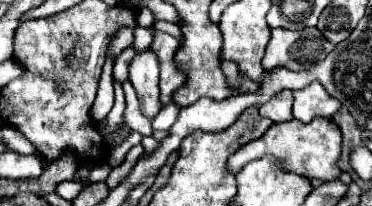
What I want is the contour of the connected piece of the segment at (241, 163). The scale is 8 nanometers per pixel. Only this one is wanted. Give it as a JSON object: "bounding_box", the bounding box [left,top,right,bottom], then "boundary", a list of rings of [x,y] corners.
{"bounding_box":[229,119,341,181],"boundary":[[[297,119],[285,121],[285,123],[275,123],[267,129],[267,133],[241,147],[231,159],[229,159],[229,169],[233,173],[239,173],[249,161],[273,155],[283,161],[285,171],[301,173],[307,175],[309,179],[321,179],[321,181],[333,181],[341,171],[337,167],[339,155],[341,155],[341,131],[333,119],[313,119],[311,123],[301,123]]]}

